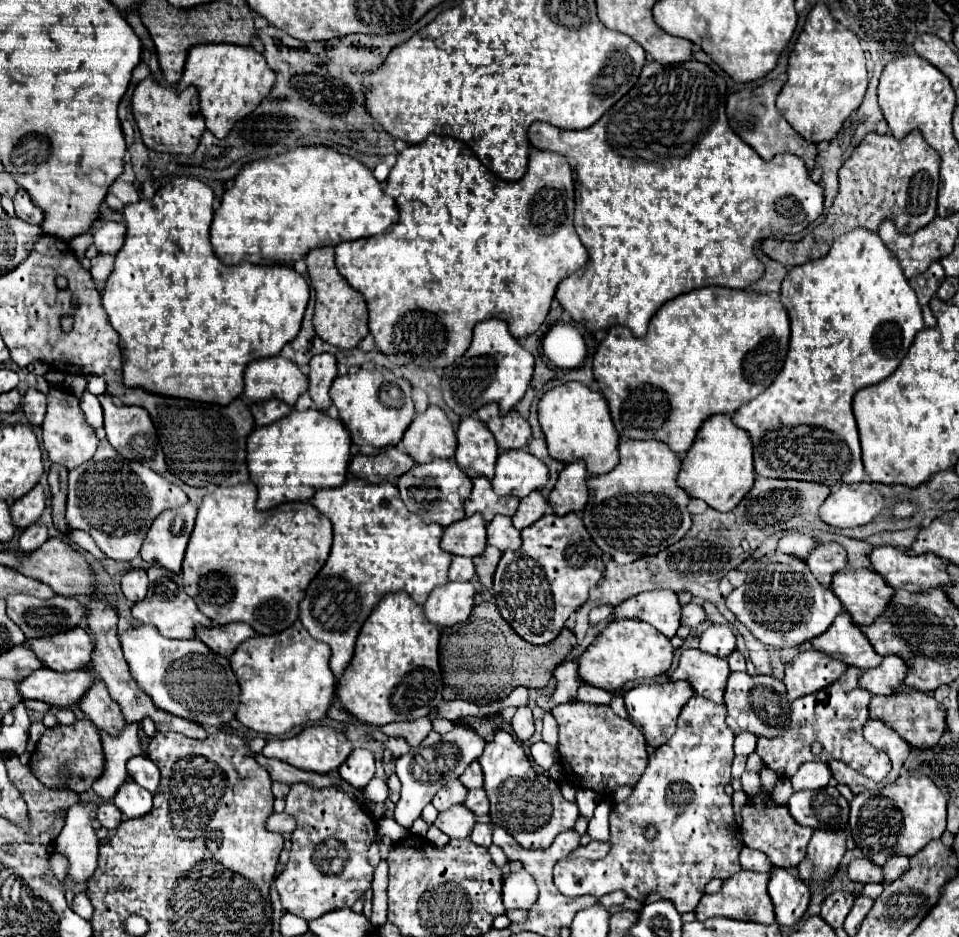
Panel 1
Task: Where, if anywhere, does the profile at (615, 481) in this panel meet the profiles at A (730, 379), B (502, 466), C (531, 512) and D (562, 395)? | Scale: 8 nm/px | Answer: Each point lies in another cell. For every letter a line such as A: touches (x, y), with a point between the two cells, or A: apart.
A: touches (655, 440)
B: apart
C: apart
D: touches (614, 466)

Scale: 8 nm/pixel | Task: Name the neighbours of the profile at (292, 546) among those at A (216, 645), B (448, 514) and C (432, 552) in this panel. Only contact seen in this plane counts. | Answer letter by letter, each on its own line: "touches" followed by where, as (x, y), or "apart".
A: touches (236, 622)
B: apart
C: touches (327, 557)

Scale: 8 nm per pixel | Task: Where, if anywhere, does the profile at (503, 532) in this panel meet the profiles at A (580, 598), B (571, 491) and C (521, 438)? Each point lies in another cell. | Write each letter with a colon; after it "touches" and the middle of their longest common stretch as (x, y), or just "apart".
A: touches (519, 547)
B: apart
C: apart

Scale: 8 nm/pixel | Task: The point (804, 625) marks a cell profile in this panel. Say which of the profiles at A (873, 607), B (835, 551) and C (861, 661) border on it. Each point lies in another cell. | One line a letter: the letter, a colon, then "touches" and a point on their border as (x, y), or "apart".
A: touches (838, 598)
B: touches (815, 576)
C: touches (828, 628)

